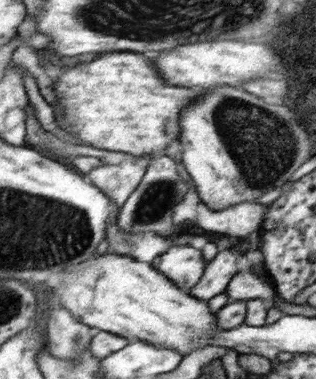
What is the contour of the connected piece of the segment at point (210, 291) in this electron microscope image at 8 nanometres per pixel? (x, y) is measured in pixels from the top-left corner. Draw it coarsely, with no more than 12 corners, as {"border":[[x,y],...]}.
{"border":[[238,246],[219,251],[194,289],[202,301],[222,293],[236,273]]}

